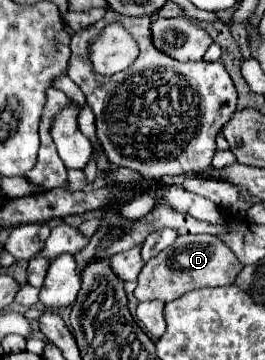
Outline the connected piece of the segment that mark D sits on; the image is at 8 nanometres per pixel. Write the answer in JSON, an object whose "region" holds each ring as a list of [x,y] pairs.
{"region":[[[181,235],[175,239],[171,247],[167,247],[155,259],[145,263],[145,267],[139,273],[137,289],[133,291],[133,295],[137,297],[137,301],[157,299],[157,301],[169,303],[193,289],[231,285],[241,269],[243,267],[239,265],[239,261],[235,261],[235,255],[217,237]]]}

